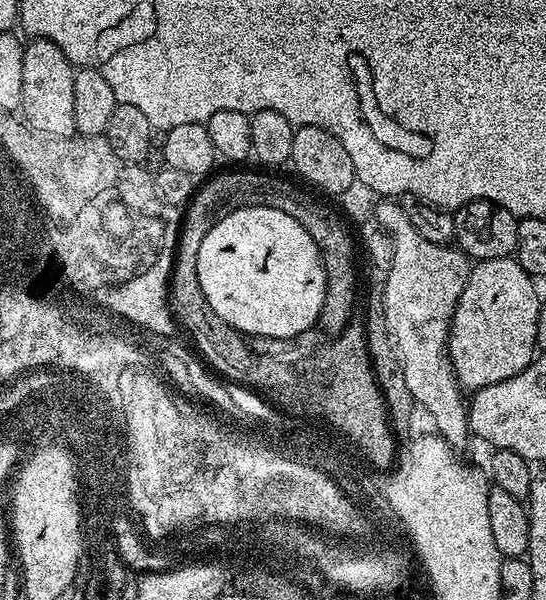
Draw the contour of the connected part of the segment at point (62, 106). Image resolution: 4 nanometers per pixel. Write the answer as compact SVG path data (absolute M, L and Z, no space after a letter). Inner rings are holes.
M36 37L24 47L22 82L25 111L34 131L59 137L69 137L76 133L76 119L73 118L75 73L74 65L55 43Z

